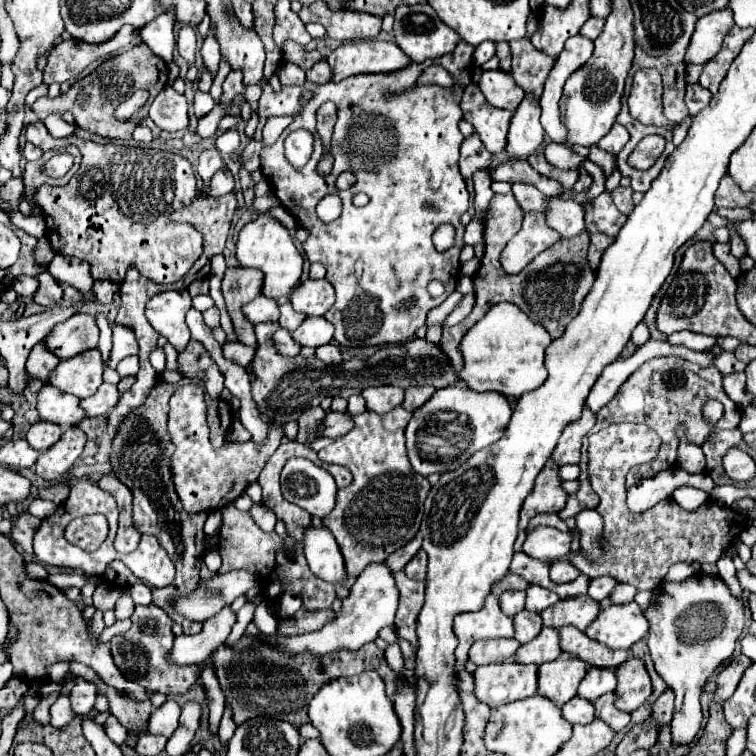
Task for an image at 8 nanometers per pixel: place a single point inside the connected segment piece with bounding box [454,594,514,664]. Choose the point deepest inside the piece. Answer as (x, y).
(490, 622)

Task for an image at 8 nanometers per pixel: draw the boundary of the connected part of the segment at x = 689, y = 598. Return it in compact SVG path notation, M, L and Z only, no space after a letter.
M698 572L682 582L660 582L652 592L652 604L644 610L644 616L650 622L648 648L650 648L650 656L654 660L656 672L664 678L664 682L676 694L674 718L670 722L672 744L688 746L694 742L694 738L700 730L700 724L702 724L702 706L700 706L702 688L704 688L708 676L712 676L716 672L716 668L720 668L724 662L728 662L732 658L736 640L744 632L744 606L740 600L736 600L730 594L730 590L722 582L722 578L704 576Z

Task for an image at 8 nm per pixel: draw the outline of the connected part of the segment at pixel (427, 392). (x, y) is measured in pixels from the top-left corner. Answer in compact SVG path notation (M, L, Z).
M408 388L402 406L404 406L408 412L414 412L416 408L424 406L424 404L432 398L434 392L436 392L434 388Z

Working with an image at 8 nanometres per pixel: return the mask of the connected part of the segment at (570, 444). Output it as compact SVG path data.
M584 406L582 414L578 420L566 424L562 430L560 442L552 454L552 458L562 466L562 464L580 464L580 448L582 448L582 438L594 428L596 424L596 414L590 412L588 406Z

